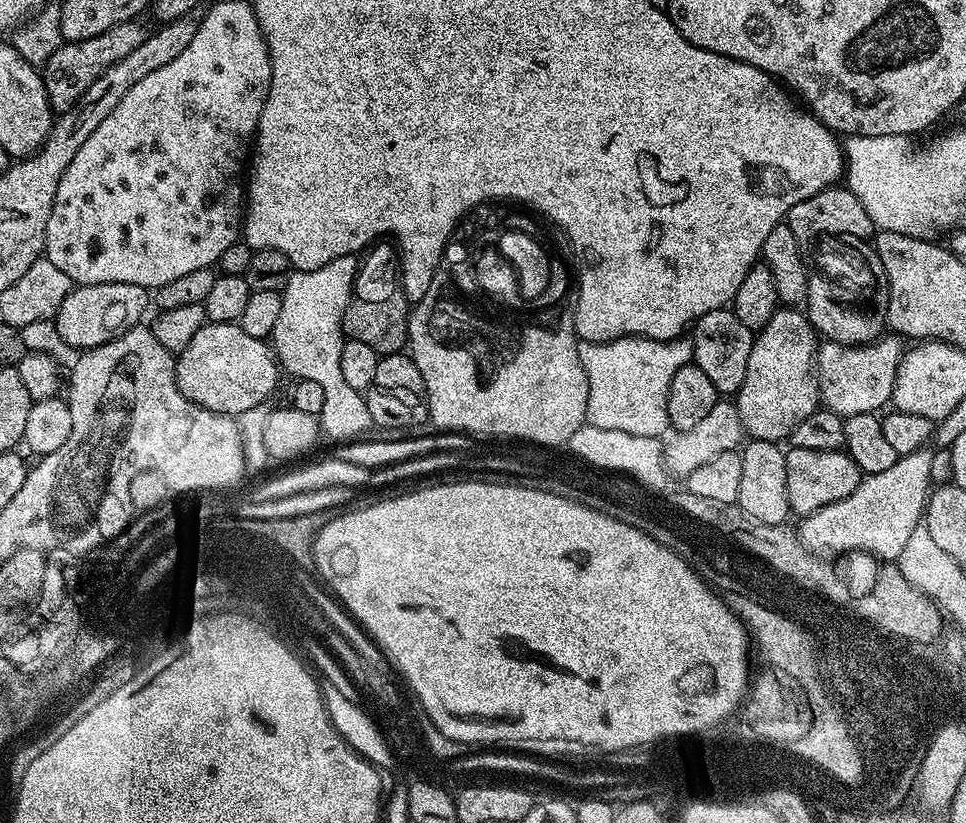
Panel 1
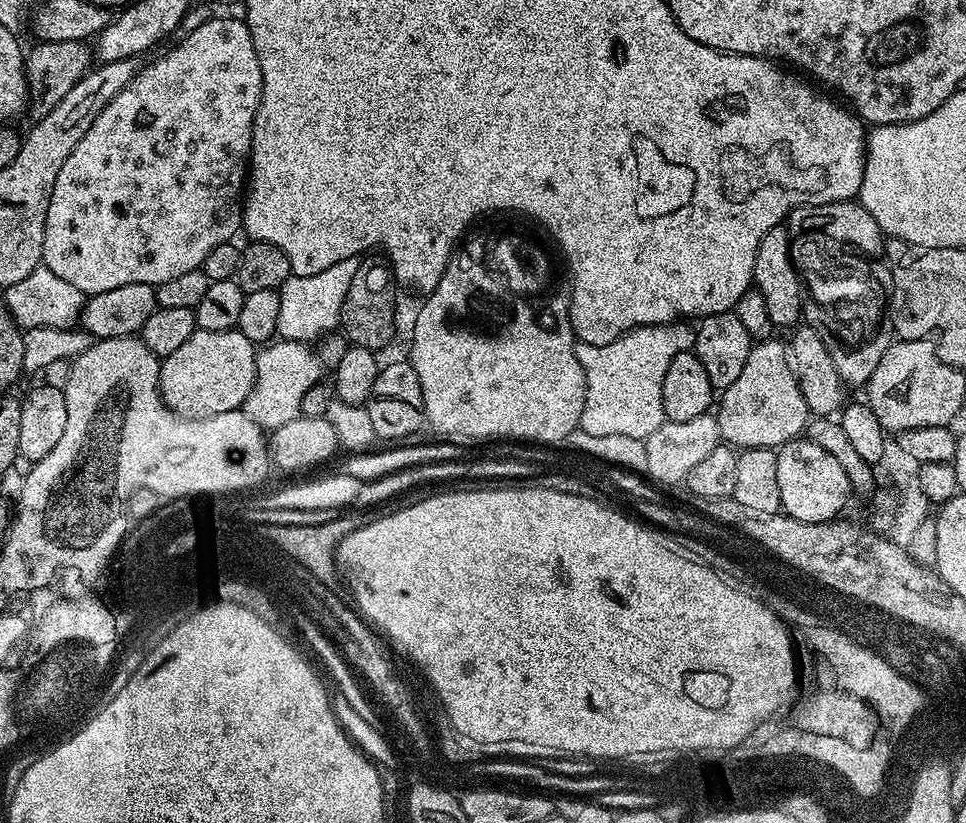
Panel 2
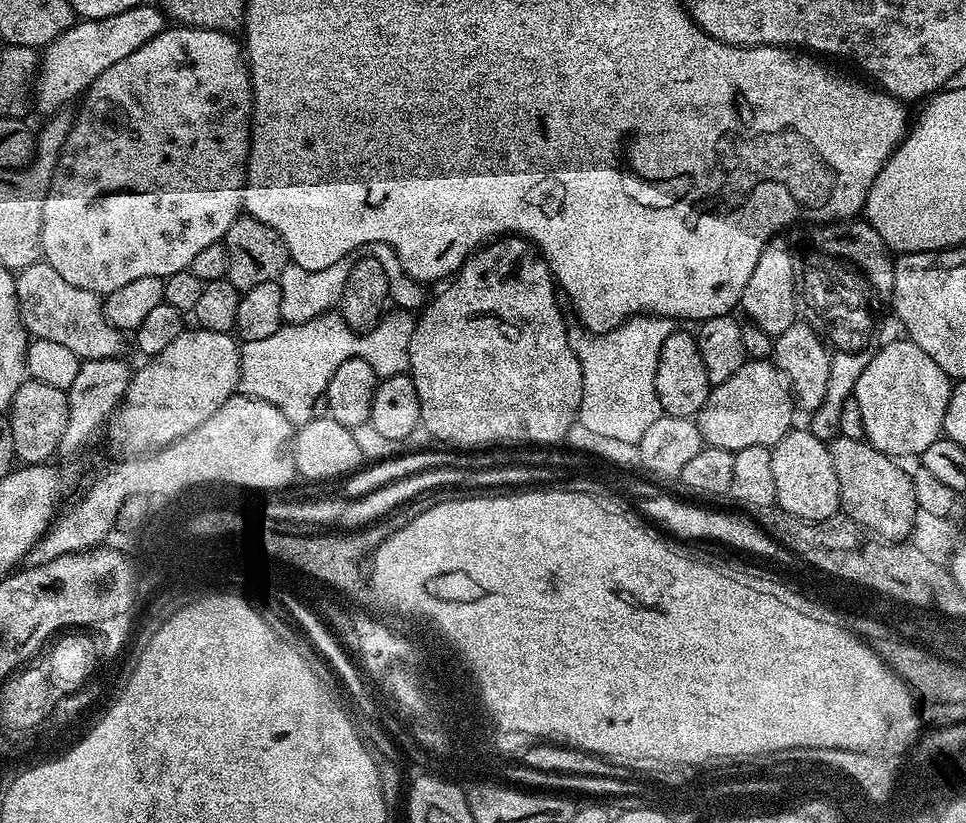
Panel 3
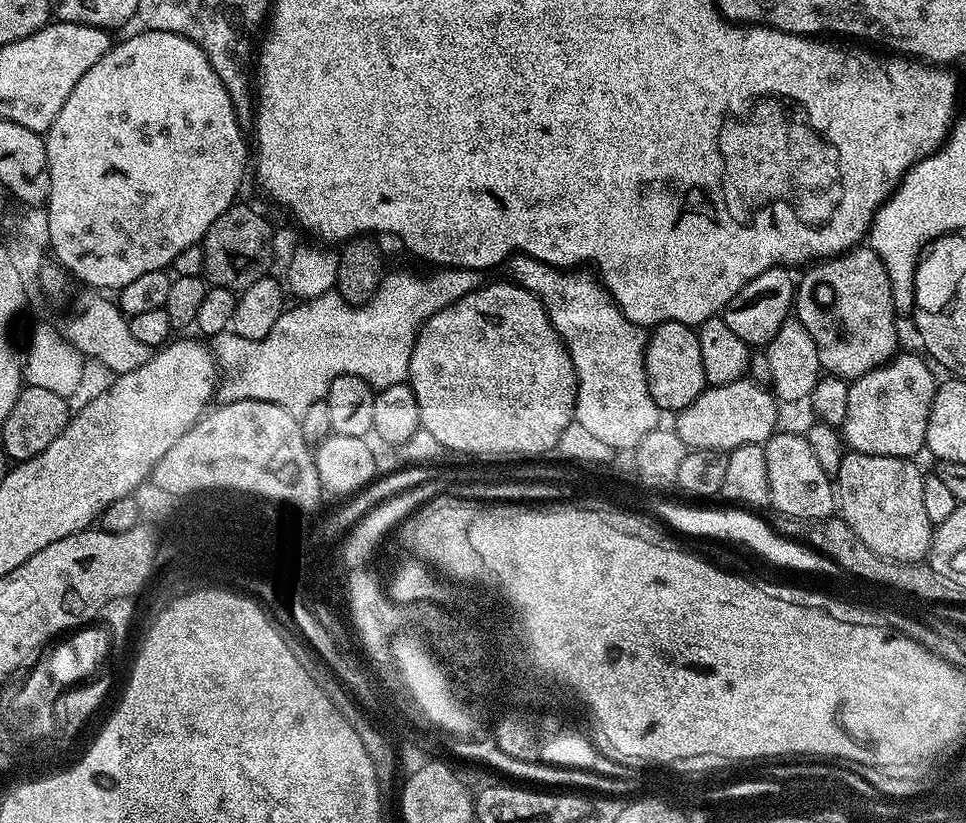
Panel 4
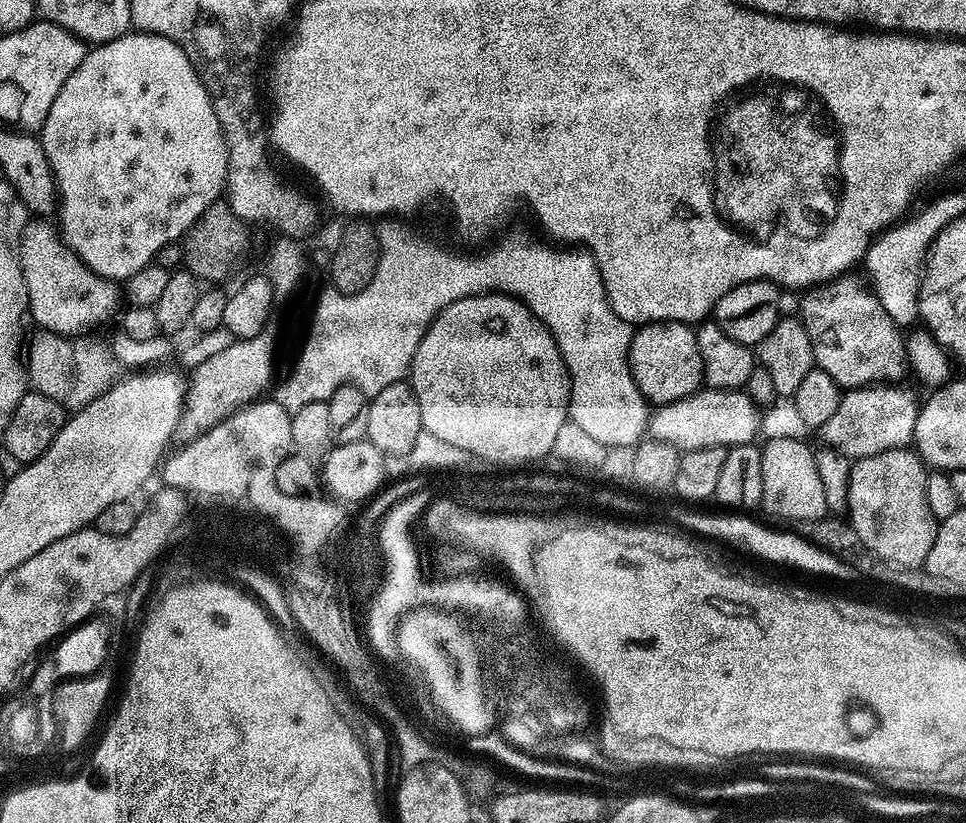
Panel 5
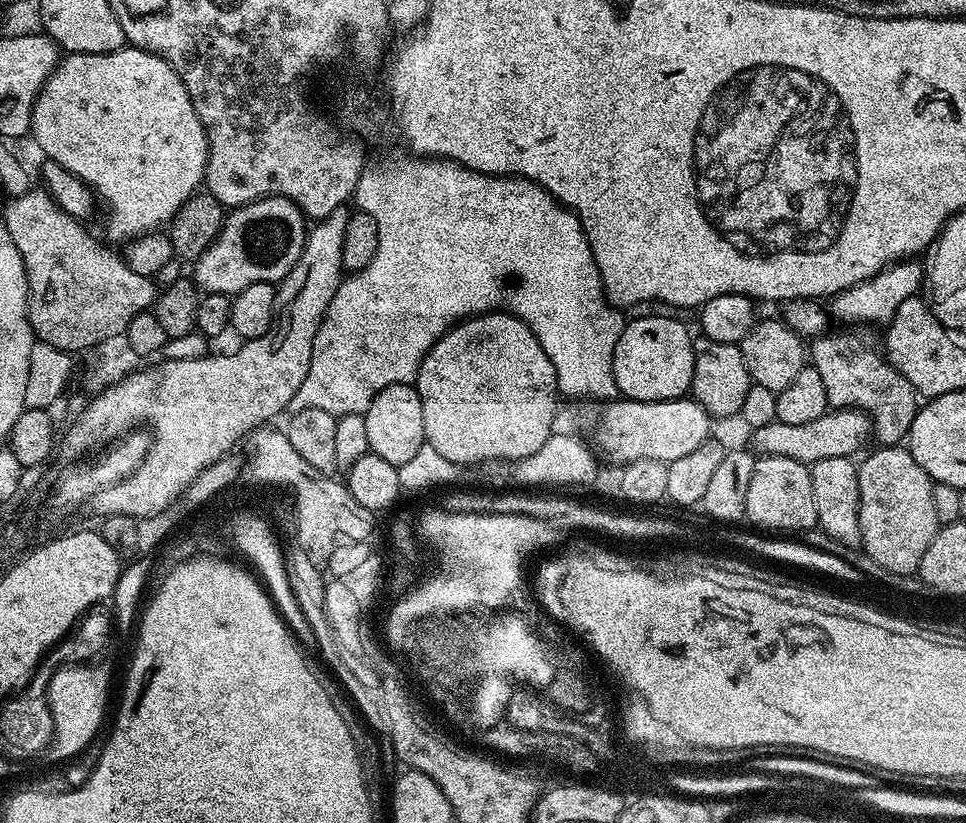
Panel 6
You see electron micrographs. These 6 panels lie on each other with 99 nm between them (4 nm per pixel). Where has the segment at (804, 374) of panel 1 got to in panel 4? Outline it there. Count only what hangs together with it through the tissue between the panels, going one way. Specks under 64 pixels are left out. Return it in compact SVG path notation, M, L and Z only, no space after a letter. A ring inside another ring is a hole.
M745 378L729 384L705 387L704 393L690 406L675 413L674 427L678 438L692 450L727 454L743 444L763 444L777 431L778 401L765 385Z

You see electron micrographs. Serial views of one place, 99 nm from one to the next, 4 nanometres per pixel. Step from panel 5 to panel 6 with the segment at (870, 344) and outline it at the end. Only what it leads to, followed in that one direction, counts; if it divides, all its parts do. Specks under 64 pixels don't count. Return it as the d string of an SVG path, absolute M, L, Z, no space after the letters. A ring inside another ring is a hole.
M817 336L810 344L810 364L822 377L826 398L833 409L854 408L867 412L871 431L884 446L896 446L907 437L918 411L916 389L898 374L883 355L871 352L856 336Z

